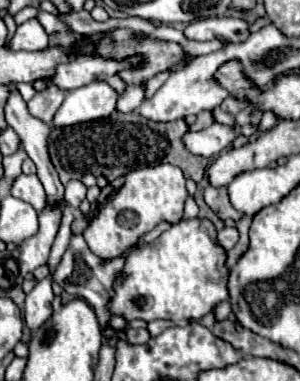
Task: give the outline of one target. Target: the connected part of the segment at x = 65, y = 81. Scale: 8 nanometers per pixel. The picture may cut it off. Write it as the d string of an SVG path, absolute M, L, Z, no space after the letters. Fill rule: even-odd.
M80 54L72 62L58 66L56 78L50 80L50 82L60 86L62 90L74 90L74 88L80 88L84 84L90 84L92 80L104 78L110 86L114 86L114 90L124 92L126 84L118 78L118 72L122 68L130 68L134 62L138 62L138 58L124 60L124 62L114 62L114 60L104 60L100 56Z

